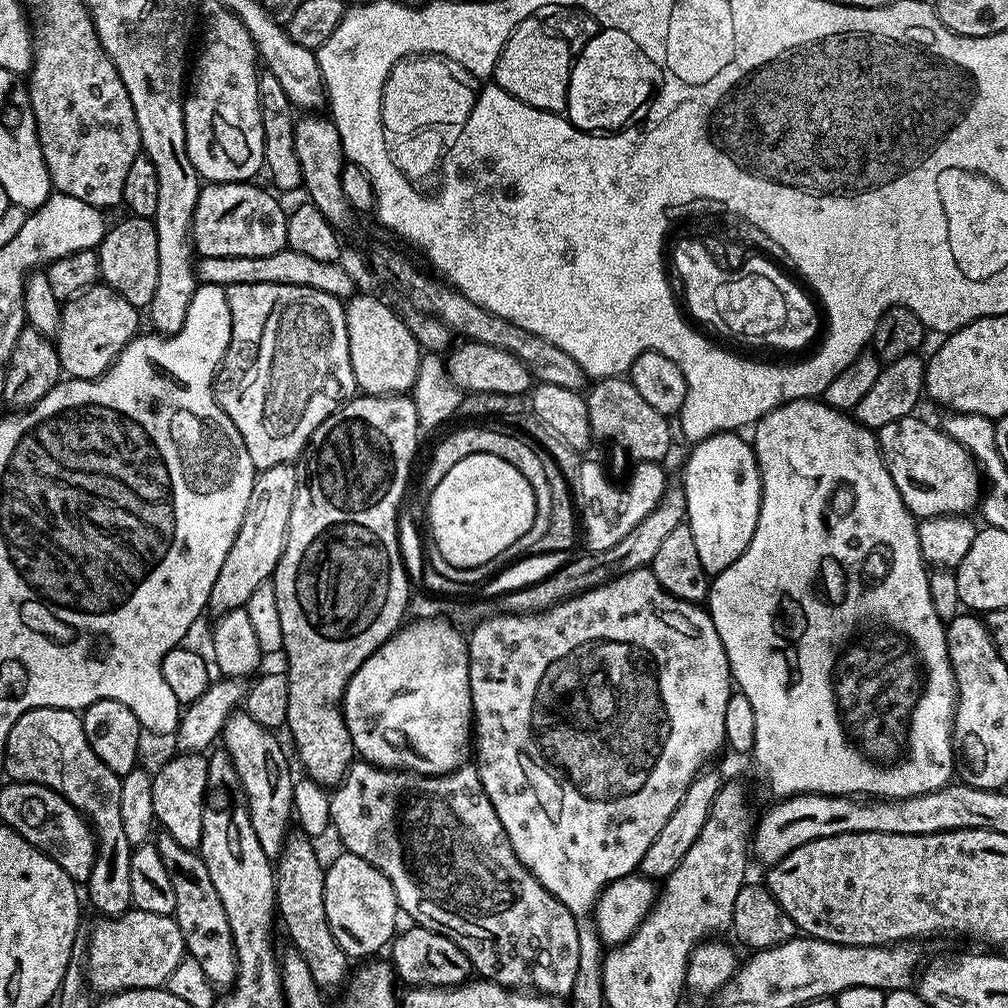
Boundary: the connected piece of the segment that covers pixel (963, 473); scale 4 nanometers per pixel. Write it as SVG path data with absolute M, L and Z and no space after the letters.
M913 414L898 418L898 422L878 430L880 453L894 486L898 486L898 494L902 494L902 502L917 518L971 513L982 499L982 480L973 461L954 438L918 417Z

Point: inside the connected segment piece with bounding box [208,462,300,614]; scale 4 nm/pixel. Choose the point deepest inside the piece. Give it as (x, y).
(258, 547)

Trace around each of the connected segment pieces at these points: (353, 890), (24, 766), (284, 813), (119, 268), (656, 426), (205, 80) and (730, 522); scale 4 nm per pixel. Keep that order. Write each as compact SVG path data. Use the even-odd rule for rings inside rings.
M343 852L340 856L338 856L337 860L333 862L328 867L325 867L324 871L324 886L323 886L323 902L326 905L326 916L327 922L330 924L331 933L334 934L335 941L338 942L338 946L342 947L344 953L348 955L351 959L356 960L356 958L360 958L362 956L368 956L364 958L370 958L370 956L378 951L380 951L383 947L384 949L392 942L393 938L396 934L396 920L400 918L400 911L397 906L397 896L394 894L394 888L390 884L390 880L386 878L384 874L382 874L378 869L374 866L370 866L365 859L362 859L360 855L354 855L353 852Z
M35 708L18 718L2 749L4 768L14 780L46 786L68 799L96 833L96 857L86 885L86 900L100 911L101 917L120 916L132 908L130 858L134 845L126 842L122 830L121 777L110 770L90 750L79 711L70 708Z
M237 710L224 723L222 748L234 762L234 770L238 770L240 786L248 799L250 810L250 826L254 826L254 834L258 838L262 850L270 858L279 857L284 848L284 841L290 835L288 823L293 823L292 785L294 775L288 765L288 756L282 745L276 741L277 733L262 727L250 714Z
M129 215L104 233L98 249L100 257L100 280L113 288L126 302L138 310L147 309L158 287L158 234L156 225L147 216Z
M605 376L597 379L592 389L586 392L588 401L587 427L592 427L596 436L617 444L628 452L632 462L664 462L672 448L672 428L669 417L663 416L638 390L634 390L631 379L619 376Z
M219 11L208 20L200 57L197 60L195 57L194 60L194 71L190 76L190 91L184 97L186 150L190 154L190 162L194 162L194 170L200 175L201 181L213 184L238 184L251 181L255 177L252 175L264 168L264 131L258 102L258 78L260 77L258 53L256 43L250 38L243 22L233 12Z
M735 431L705 436L684 464L682 487L688 515L686 523L694 534L698 562L702 570L715 574L726 570L750 546L760 513L760 467L756 451Z

